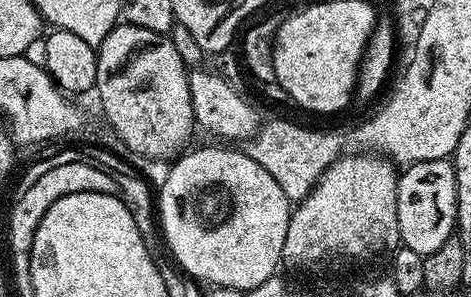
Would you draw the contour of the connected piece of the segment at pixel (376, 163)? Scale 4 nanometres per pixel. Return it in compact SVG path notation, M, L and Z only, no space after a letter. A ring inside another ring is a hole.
M356 152L360 154L345 153L334 164L330 164L330 168L326 168L326 172L318 180L318 184L312 191L303 198L301 202L295 203L292 210L292 219L288 221L286 228L286 244L282 244L282 262L288 266L312 266L315 262L324 262L331 254L337 254L340 258L372 258L375 254L391 252L401 245L400 233L398 232L398 170L393 163L387 158L376 152Z

